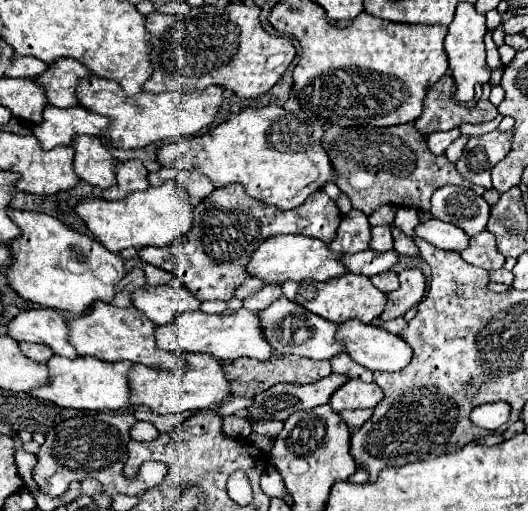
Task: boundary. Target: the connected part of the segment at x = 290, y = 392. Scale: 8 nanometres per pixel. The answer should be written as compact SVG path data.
M330 374L328 378L324 378L324 380L320 378L310 384L276 384L252 398L252 406L248 408L248 422L252 424L252 422L266 422L266 420L286 420L296 410L310 410L320 404L328 404L332 392L338 386L342 386L346 380L348 378L344 378L344 376Z

